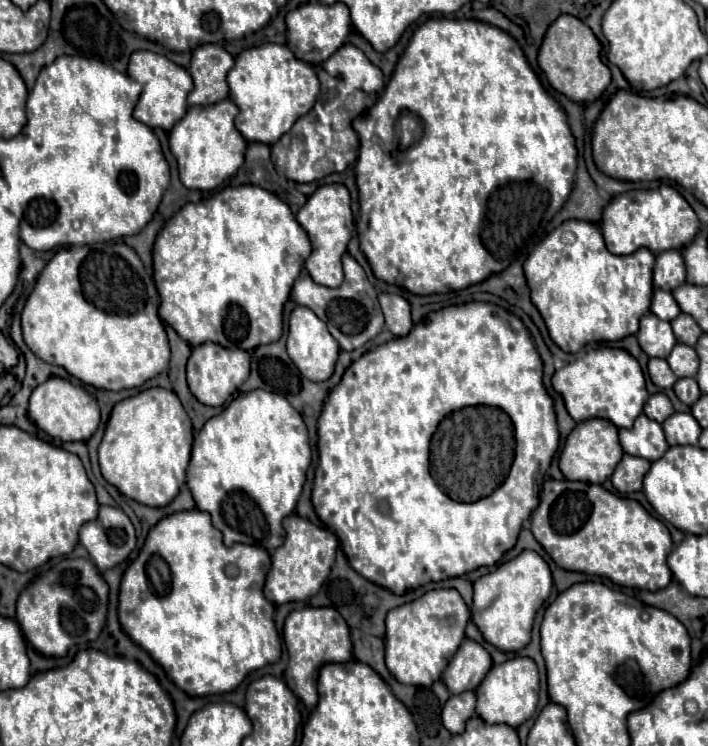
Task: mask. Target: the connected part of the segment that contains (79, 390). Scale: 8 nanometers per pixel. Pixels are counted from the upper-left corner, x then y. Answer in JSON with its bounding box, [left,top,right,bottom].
[28,376,100,442]

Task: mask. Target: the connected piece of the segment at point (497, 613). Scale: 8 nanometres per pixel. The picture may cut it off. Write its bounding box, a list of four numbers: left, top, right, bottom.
[472,550,552,652]

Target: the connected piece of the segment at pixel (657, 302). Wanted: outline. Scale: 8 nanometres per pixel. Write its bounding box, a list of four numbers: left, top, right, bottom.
[652,288,680,322]

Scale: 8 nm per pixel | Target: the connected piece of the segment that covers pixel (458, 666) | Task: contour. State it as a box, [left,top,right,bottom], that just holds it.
[442,638,492,694]

